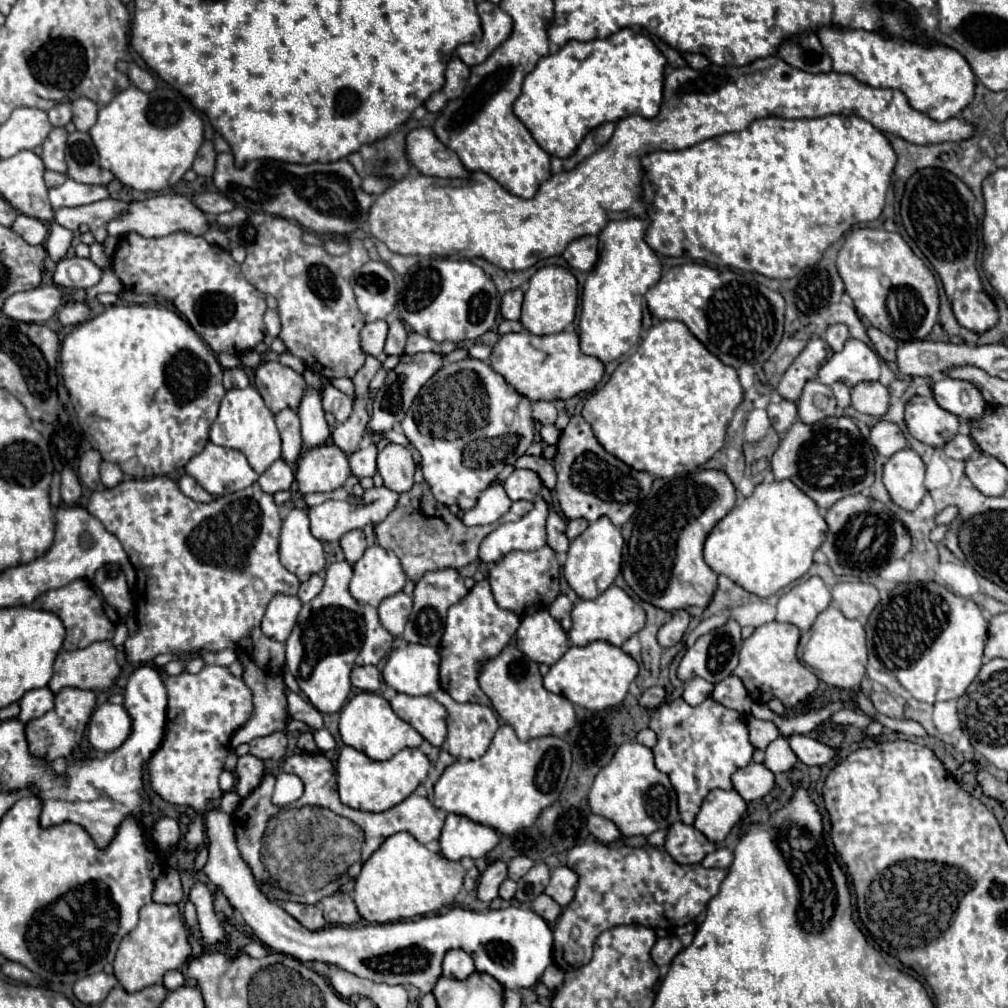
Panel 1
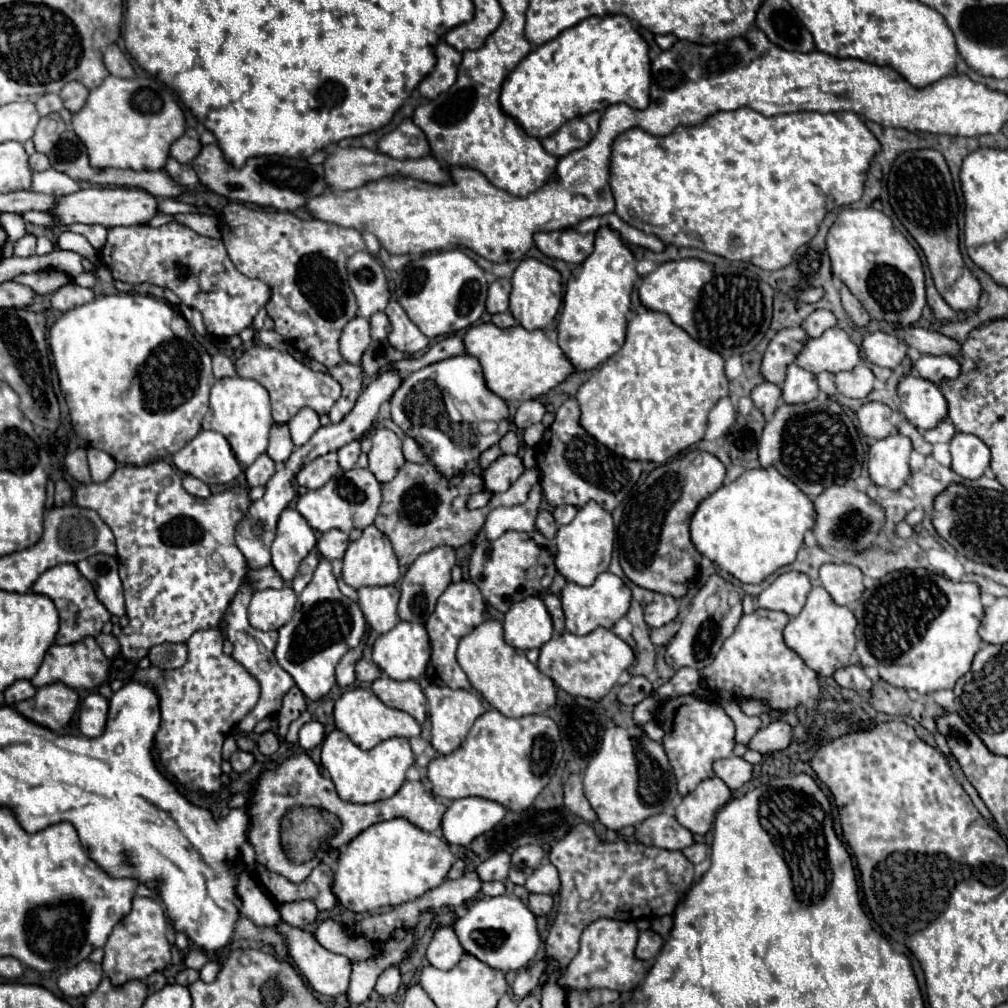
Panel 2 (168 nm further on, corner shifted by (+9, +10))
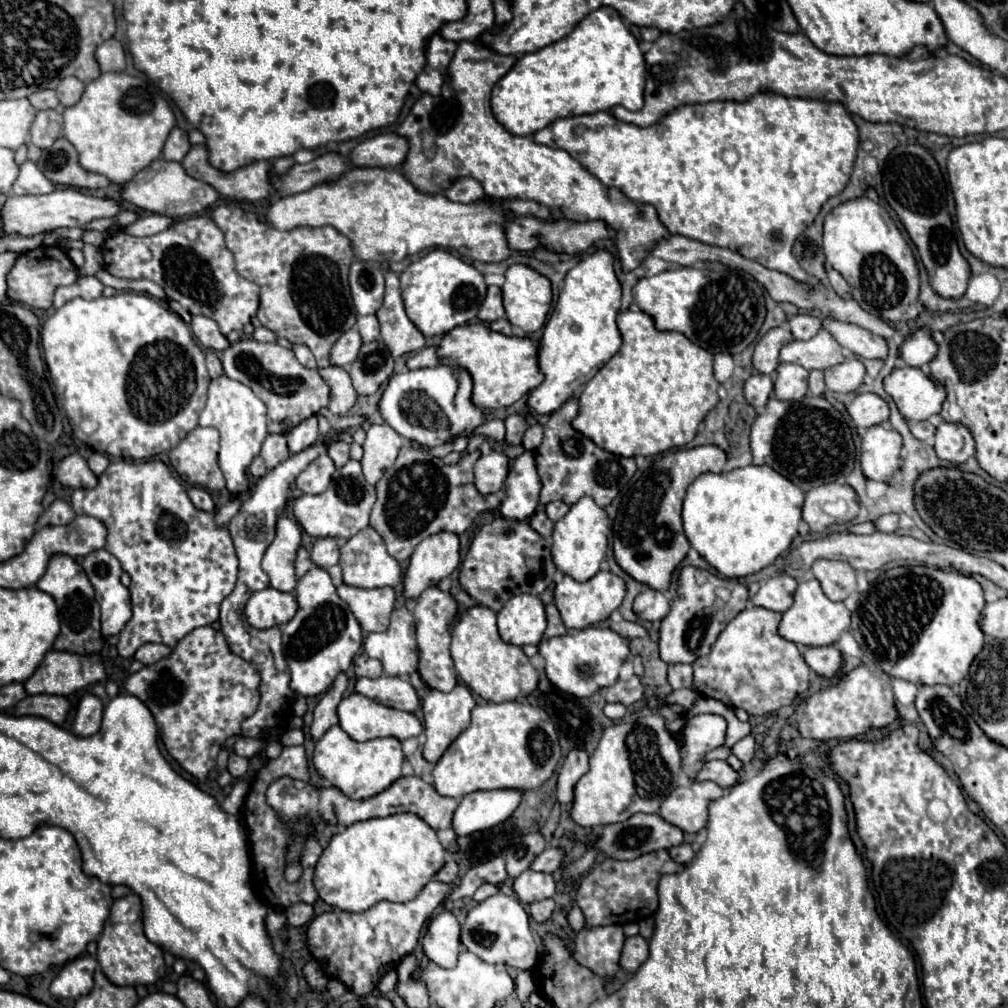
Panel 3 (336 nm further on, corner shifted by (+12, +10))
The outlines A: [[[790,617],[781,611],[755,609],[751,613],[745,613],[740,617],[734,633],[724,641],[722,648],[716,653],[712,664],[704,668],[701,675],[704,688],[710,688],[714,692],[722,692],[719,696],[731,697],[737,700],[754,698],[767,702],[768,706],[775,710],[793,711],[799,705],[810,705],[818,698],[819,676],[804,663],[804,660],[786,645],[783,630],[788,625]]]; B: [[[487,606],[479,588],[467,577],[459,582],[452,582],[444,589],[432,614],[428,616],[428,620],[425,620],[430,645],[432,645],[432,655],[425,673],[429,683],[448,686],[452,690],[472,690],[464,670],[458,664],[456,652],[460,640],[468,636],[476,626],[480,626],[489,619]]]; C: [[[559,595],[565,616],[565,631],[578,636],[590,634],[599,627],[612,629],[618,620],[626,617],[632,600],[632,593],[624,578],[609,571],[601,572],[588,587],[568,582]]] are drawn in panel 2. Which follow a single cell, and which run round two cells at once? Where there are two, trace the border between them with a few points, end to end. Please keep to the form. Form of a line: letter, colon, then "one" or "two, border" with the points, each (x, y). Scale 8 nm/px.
A: one
B: one
C: one

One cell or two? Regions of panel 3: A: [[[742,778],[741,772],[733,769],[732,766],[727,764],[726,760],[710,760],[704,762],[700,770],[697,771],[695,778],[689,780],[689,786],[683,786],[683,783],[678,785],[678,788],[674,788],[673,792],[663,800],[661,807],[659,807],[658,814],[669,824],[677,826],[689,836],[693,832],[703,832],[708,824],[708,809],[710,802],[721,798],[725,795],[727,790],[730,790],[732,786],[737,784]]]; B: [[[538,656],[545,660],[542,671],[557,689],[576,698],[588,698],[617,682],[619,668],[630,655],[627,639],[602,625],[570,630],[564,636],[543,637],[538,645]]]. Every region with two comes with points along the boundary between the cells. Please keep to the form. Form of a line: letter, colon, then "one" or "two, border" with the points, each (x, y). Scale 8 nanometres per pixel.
A: two, border (693, 780), (710, 780), (718, 784), (725, 791)
B: one

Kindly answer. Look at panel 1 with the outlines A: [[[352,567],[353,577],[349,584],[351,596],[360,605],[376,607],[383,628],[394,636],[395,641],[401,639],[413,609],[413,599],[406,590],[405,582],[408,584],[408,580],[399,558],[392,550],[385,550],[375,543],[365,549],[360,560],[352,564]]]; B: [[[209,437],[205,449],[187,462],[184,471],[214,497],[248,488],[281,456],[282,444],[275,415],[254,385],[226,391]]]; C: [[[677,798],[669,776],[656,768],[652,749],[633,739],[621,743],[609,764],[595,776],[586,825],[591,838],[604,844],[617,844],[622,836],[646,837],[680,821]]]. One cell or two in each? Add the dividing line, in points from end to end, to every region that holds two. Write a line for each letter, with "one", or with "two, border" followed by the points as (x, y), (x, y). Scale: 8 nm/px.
A: two, border (405, 590), (397, 591), (385, 597), (378, 604), (378, 607)
B: two, border (210, 441), (237, 449), (259, 475)
C: two, border (590, 813), (606, 817), (622, 835)

